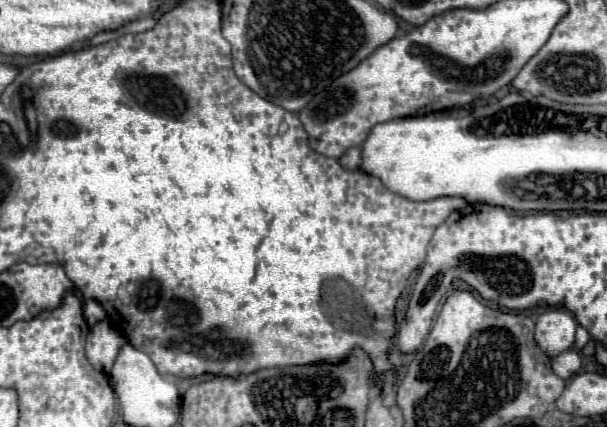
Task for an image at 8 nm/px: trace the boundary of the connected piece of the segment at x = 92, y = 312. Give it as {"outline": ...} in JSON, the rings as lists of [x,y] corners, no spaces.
{"outline":[[[84,300],[82,308],[84,308],[84,318],[86,318],[86,322],[90,327],[106,316],[104,308],[96,300]]]}

